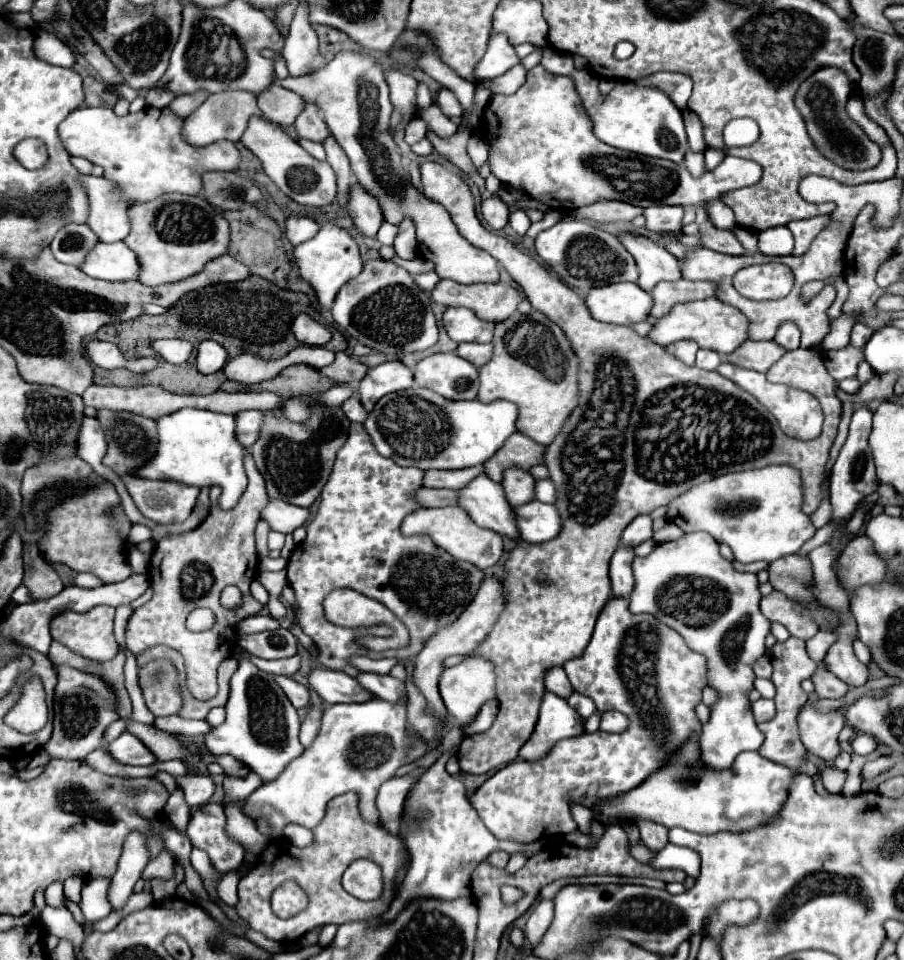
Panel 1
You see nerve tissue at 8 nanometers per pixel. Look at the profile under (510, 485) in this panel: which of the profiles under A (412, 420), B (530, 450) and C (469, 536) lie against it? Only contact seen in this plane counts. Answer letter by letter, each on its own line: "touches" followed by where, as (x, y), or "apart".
A: apart
B: touches (512, 467)
C: apart

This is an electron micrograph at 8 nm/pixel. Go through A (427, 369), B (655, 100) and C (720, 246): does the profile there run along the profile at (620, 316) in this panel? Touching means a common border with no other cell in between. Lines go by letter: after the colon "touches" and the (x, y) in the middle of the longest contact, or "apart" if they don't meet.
A: apart
B: apart
C: apart

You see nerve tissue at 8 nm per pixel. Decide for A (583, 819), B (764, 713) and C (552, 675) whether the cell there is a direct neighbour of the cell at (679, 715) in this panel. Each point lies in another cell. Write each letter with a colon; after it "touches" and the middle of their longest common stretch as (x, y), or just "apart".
A: touches (571, 812)
B: apart
C: touches (568, 678)

